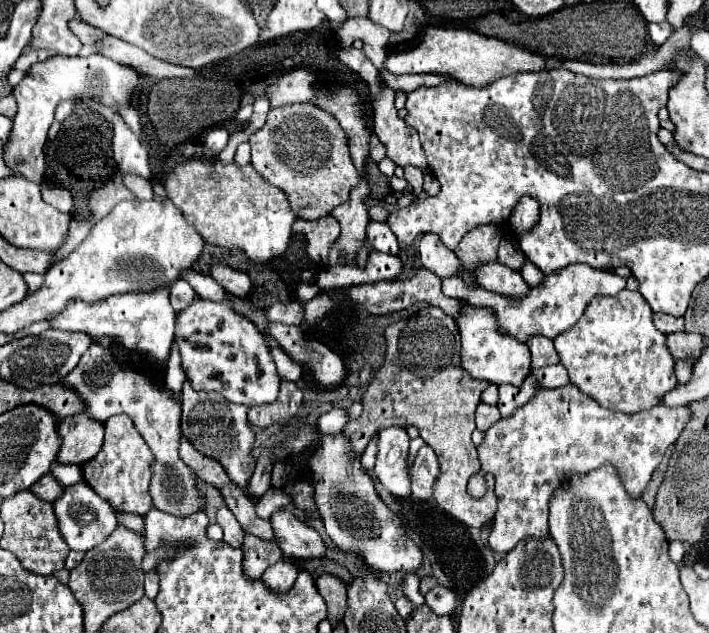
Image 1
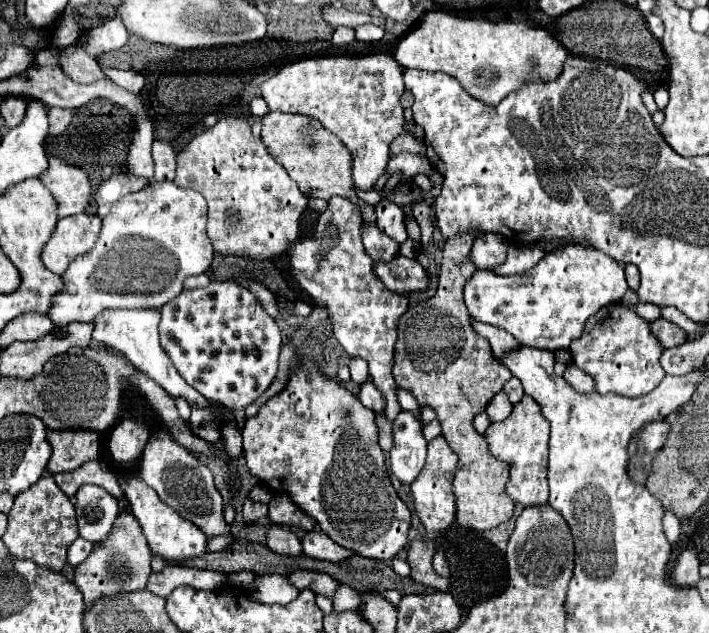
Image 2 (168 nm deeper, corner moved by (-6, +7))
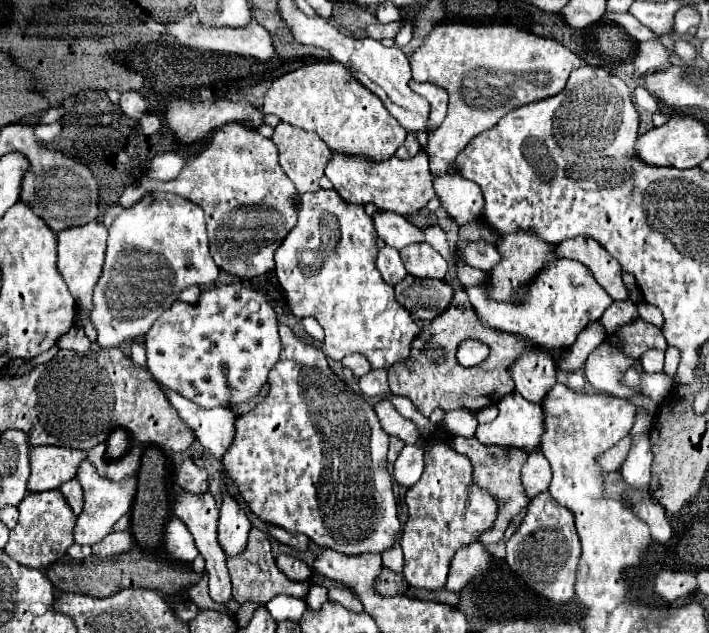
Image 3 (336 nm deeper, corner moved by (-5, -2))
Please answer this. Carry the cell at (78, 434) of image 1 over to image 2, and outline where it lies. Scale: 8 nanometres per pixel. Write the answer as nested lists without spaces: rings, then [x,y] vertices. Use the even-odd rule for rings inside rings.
[[[87,429],[49,431],[47,439],[53,447],[53,455],[47,465],[51,473],[73,471],[83,463],[97,459],[101,451],[99,431],[87,431]]]

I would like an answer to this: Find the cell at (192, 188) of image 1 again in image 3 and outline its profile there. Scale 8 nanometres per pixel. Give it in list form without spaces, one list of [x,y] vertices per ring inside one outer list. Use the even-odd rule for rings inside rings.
[[[230,122],[216,130],[210,144],[194,160],[186,162],[180,176],[170,182],[156,182],[156,190],[174,192],[204,210],[210,254],[220,270],[236,278],[256,278],[274,270],[274,252],[296,224],[294,196],[298,192],[278,164],[276,144],[270,138],[260,136],[256,130],[248,130],[240,122]]]

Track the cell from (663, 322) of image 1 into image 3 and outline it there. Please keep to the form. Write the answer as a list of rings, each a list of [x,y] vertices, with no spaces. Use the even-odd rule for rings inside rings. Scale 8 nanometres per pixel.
[[[612,302],[610,308],[606,308],[606,312],[602,314],[600,322],[604,324],[604,328],[610,332],[614,332],[614,328],[628,324],[632,320],[638,320],[638,310],[634,302]]]

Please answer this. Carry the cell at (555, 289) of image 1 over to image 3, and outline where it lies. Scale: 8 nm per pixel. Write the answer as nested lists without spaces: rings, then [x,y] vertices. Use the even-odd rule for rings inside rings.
[[[560,258],[554,264],[546,266],[546,270],[534,278],[534,284],[520,288],[520,304],[492,300],[486,286],[472,286],[466,292],[482,324],[518,334],[548,350],[572,346],[578,332],[590,322],[600,320],[604,310],[612,304],[612,298],[606,294],[606,290],[602,290],[588,268],[582,268],[580,262],[568,258]]]

